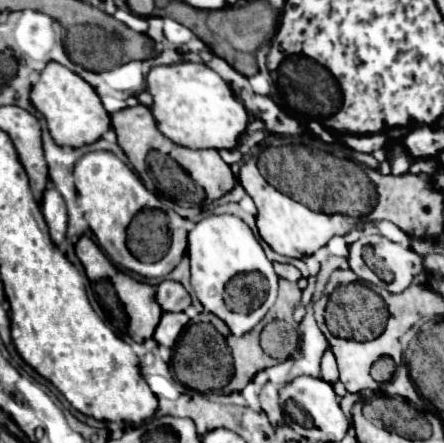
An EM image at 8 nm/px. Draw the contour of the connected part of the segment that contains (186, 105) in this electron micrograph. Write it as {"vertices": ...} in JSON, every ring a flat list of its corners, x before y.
{"vertices":[[178,62,170,66,154,66,148,74,148,92,154,98,152,114,158,130,174,144,186,148,234,148,248,126,248,112,234,96,230,86,206,64]]}

